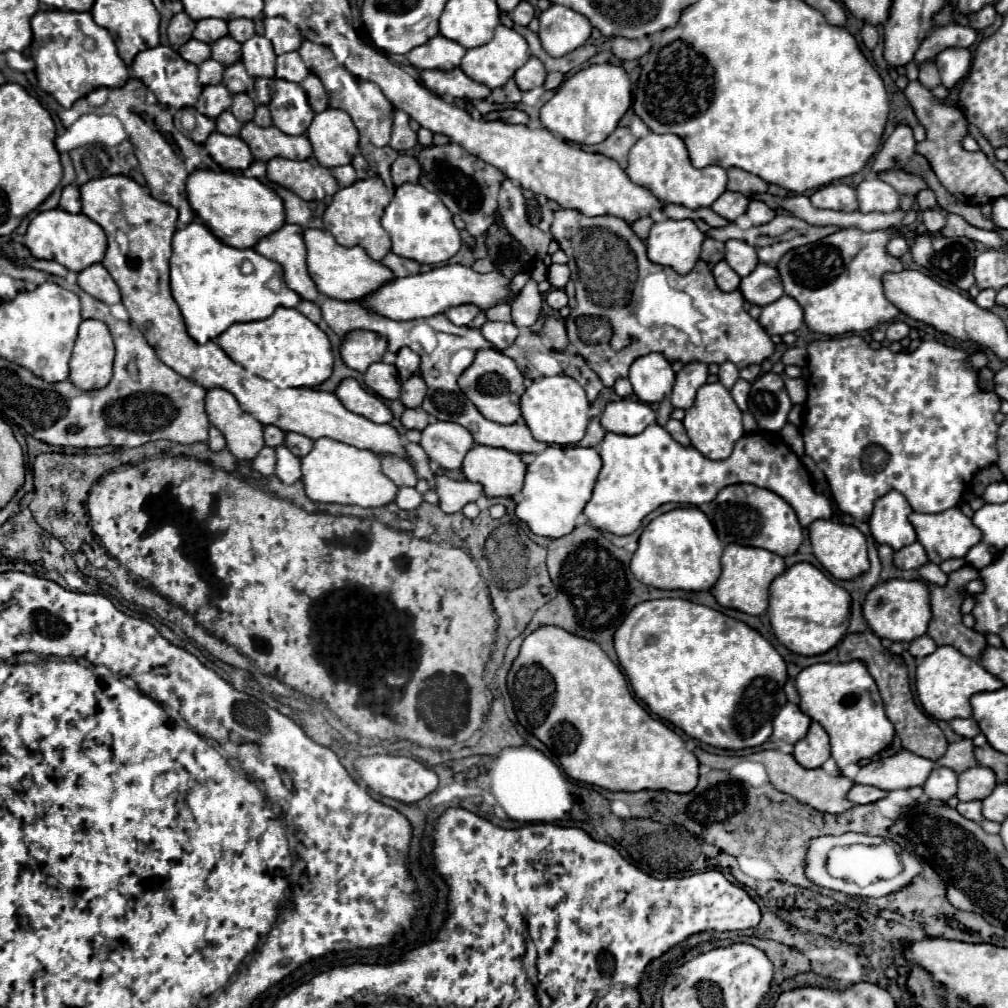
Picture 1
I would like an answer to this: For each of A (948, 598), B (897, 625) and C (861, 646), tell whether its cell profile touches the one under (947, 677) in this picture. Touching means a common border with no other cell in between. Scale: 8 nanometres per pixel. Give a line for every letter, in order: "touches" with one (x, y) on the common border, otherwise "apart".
A: touches (959, 651)
B: apart
C: touches (923, 709)

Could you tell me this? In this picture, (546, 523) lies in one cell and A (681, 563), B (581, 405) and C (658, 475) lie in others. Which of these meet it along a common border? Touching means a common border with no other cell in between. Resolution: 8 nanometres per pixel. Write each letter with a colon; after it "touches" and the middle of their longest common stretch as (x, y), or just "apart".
A: apart
B: touches (562, 445)
C: touches (596, 480)

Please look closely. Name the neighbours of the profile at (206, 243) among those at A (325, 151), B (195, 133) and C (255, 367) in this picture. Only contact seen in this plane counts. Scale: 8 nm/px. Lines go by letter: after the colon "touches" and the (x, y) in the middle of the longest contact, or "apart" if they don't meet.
A: apart
B: apart
C: touches (255, 320)

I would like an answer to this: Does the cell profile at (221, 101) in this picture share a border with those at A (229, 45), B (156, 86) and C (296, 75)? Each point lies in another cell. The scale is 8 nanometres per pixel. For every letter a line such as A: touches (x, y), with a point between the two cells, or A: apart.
A: apart
B: touches (199, 96)
C: apart

